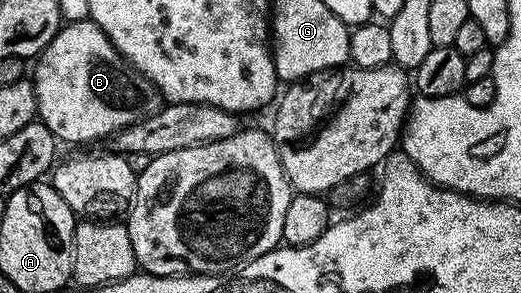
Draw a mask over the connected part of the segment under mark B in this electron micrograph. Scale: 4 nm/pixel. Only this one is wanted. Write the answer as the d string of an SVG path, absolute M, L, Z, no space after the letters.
M89 19L63 24L52 43L48 43L46 50L38 54L36 64L38 66L35 69L33 66L32 69L32 84L38 95L37 116L53 131L59 142L98 141L106 136L109 138L124 126L143 121L164 107L162 92L129 61L122 60L106 32Z

